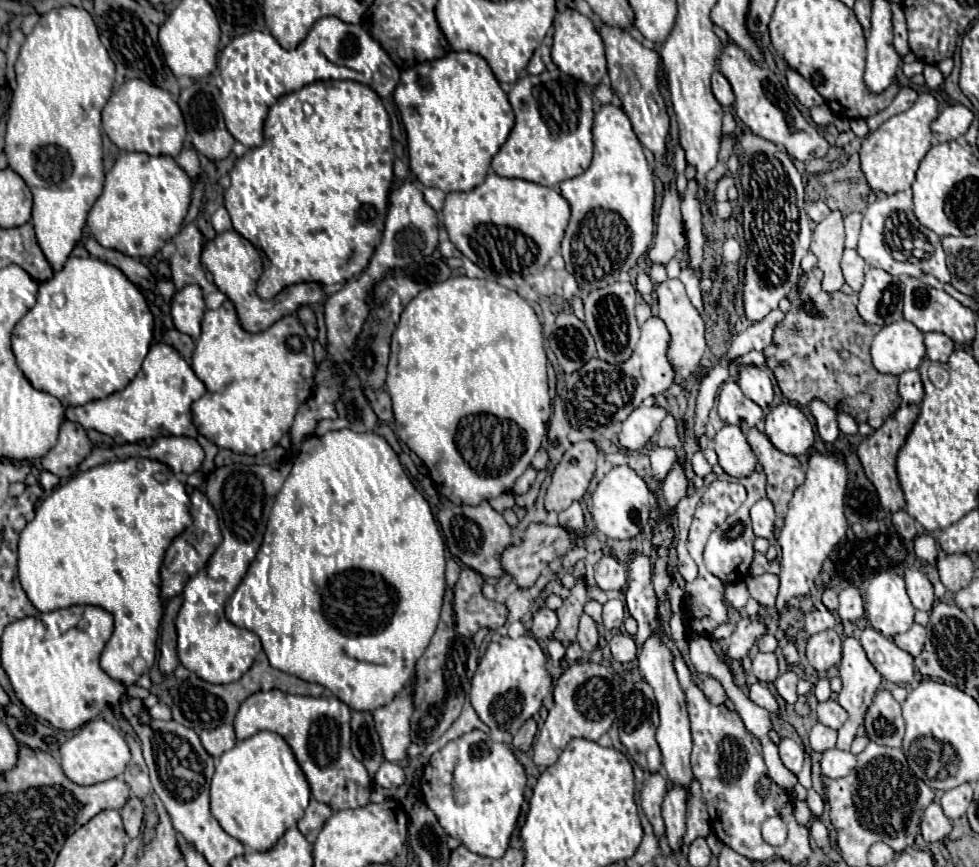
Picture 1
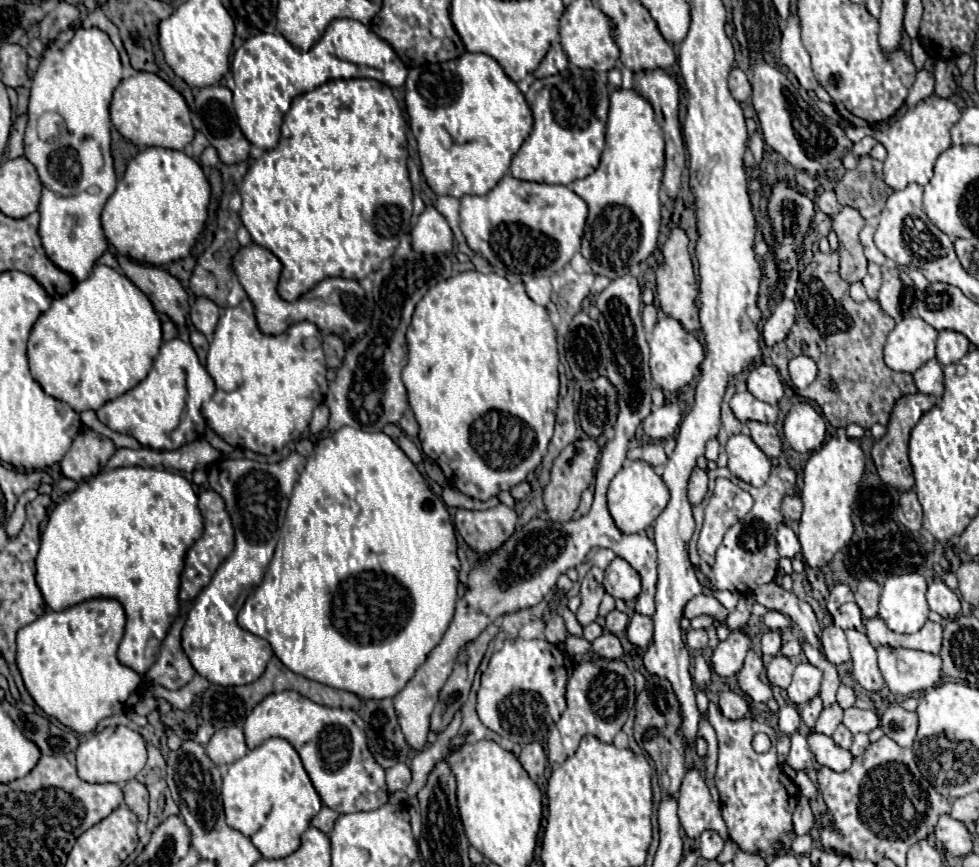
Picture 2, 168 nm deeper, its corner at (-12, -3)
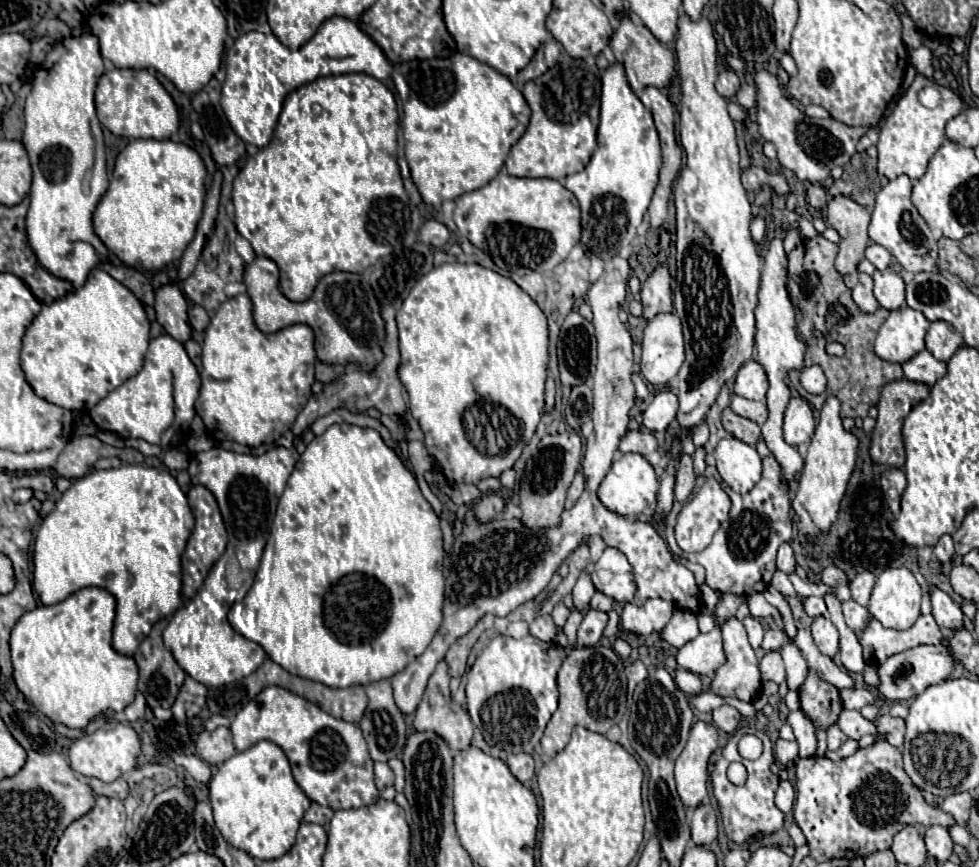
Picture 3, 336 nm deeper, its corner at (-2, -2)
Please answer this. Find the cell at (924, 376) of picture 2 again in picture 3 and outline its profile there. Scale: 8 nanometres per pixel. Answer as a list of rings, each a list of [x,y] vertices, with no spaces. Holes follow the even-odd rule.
[[[924,349],[918,355],[914,355],[912,359],[908,359],[902,367],[904,367],[906,379],[916,381],[916,383],[926,383],[930,387],[946,375],[946,363],[938,361],[928,349]]]

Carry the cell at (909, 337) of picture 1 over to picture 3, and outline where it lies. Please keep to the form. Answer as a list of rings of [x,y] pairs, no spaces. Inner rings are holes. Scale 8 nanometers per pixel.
[[[912,307],[890,311],[888,319],[878,331],[874,351],[878,357],[892,363],[906,363],[924,349],[924,335],[930,321]]]

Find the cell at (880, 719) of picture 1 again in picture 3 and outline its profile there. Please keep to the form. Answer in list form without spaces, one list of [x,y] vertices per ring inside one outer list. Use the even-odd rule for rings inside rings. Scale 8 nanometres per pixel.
[[[880,715],[876,719],[876,727],[886,737],[886,741],[890,745],[902,749],[902,741],[904,741],[904,719],[896,719],[896,717],[890,717],[890,715]]]

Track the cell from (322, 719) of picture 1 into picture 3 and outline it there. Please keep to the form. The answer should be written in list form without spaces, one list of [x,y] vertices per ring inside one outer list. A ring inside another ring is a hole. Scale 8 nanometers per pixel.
[[[266,687],[238,711],[230,731],[236,751],[246,751],[262,739],[276,743],[286,753],[294,779],[310,801],[330,809],[356,809],[372,805],[380,797],[374,785],[374,761],[370,759],[360,727],[328,715],[318,705],[284,687]]]

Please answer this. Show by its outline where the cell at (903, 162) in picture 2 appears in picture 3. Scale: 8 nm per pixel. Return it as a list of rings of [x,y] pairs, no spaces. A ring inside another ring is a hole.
[[[917,73],[910,89],[900,97],[896,109],[886,119],[886,125],[878,139],[878,173],[896,179],[898,175],[908,175],[910,179],[920,179],[928,167],[930,157],[938,151],[946,139],[944,127],[962,109],[962,99],[948,87],[936,84]]]

